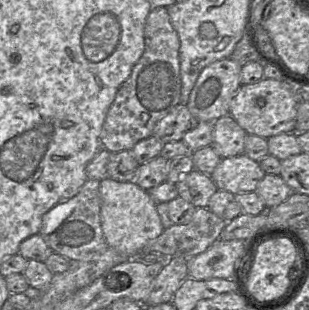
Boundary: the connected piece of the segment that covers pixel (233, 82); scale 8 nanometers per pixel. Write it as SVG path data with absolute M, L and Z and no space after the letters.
M227 58L213 62L201 71L187 103L194 122L213 123L223 116L229 115L231 100L241 87L241 67L231 58Z

